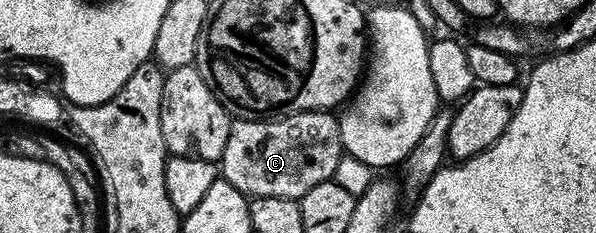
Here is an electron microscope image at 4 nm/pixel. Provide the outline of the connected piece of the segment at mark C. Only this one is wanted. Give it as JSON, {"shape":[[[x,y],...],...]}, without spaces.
{"shape":[[[303,111],[302,113],[294,113],[293,115],[282,115],[279,117],[261,117],[259,119],[236,119],[230,129],[230,137],[226,137],[226,149],[222,153],[222,157],[218,160],[219,174],[230,185],[234,185],[234,189],[238,189],[246,197],[286,197],[287,199],[299,200],[306,193],[310,193],[310,189],[314,189],[314,185],[322,185],[329,182],[335,176],[338,169],[338,161],[341,155],[345,154],[344,143],[340,140],[340,120],[332,111]]]}

